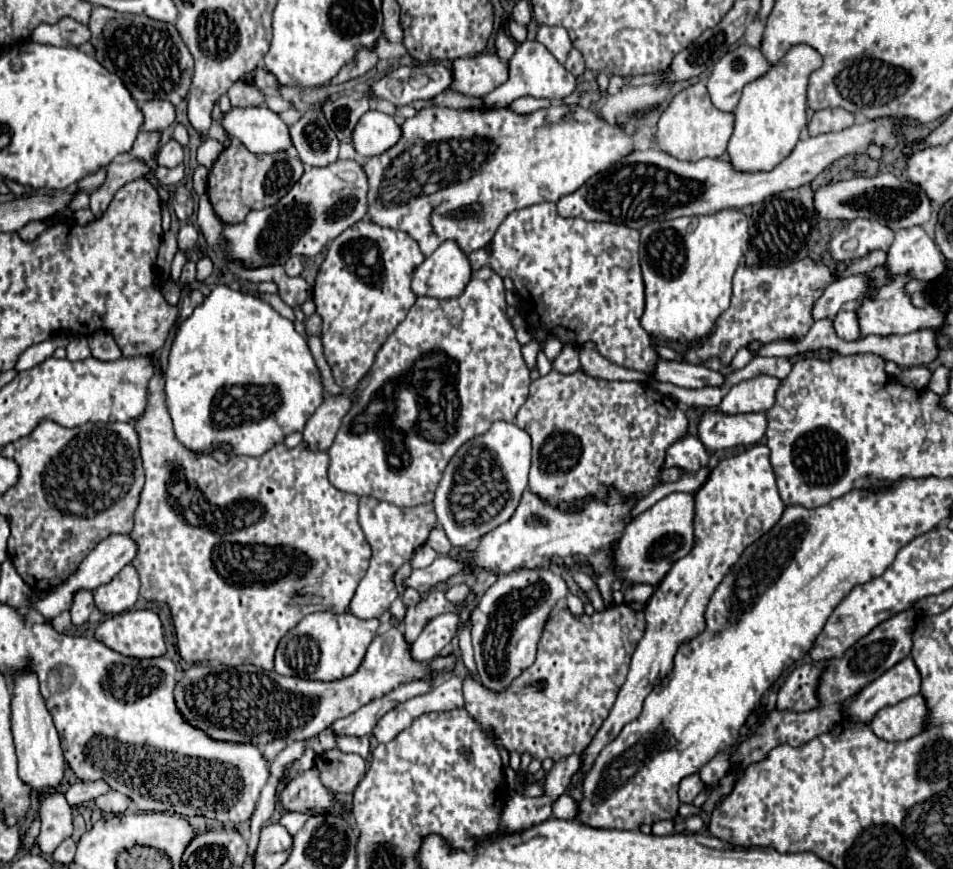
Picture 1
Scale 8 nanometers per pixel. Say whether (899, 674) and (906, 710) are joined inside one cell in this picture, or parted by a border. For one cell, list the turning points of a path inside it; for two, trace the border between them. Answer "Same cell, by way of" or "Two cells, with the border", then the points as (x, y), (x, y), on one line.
Two cells, with the border (870, 726), (870, 723), (872, 723), (880, 709), (897, 705), (900, 701), (908, 699), (908, 697), (920, 694)

